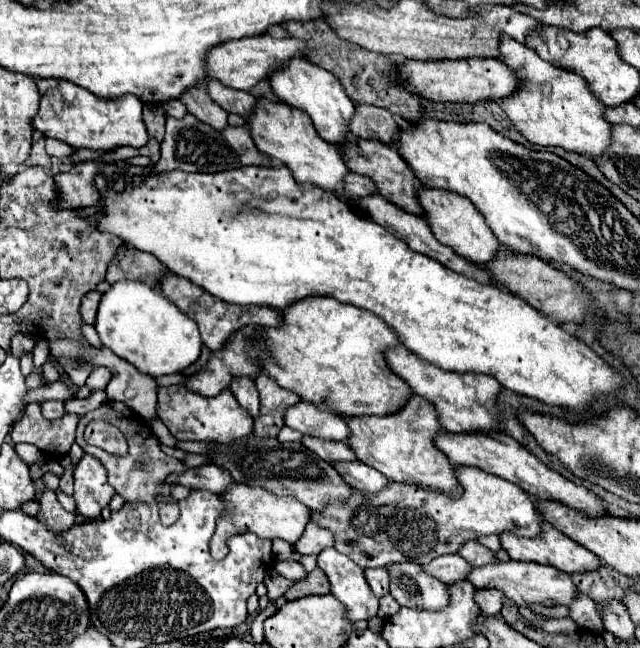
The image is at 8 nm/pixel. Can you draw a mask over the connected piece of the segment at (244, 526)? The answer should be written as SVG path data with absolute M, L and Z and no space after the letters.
M231 484L219 496L225 504L225 512L217 520L217 530L209 542L211 556L217 560L223 558L223 552L227 552L227 540L235 534L253 532L261 538L269 538L269 540L283 538L289 544L295 544L301 538L301 532L305 530L305 526L309 522L311 510L305 508L305 504L301 504L299 500L293 500L293 498L279 498L263 488L253 488L247 484Z

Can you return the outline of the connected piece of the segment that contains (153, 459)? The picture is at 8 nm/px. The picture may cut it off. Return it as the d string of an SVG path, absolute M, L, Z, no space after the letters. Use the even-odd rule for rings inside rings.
M105 402L105 404L101 404L97 410L93 410L93 412L89 412L89 414L85 414L85 416L79 418L75 442L77 442L87 454L95 456L95 458L107 468L107 472L109 472L109 484L111 484L111 486L115 488L115 492L121 494L127 502L147 502L147 504L153 504L153 502L155 502L155 496L157 496L159 492L161 492L163 496L167 496L171 502L161 504L159 518L161 518L161 524L163 524L163 526L175 524L175 520L179 518L179 506L177 506L175 500L171 498L171 494L169 494L171 484L167 484L165 478L167 478L169 474L173 474L173 472L177 472L177 474L185 472L187 466L183 466L179 460L167 456L167 454L159 448L157 436L151 432L151 428L147 426L147 422L141 420L141 416L137 416L131 408L127 408L127 406L121 404L121 402ZM91 420L105 420L105 422L117 426L117 428L123 432L123 436L127 438L127 444L129 444L127 456L113 456L113 454L107 454L105 450L101 450L101 448L89 446L89 444L83 440L83 430L85 430L87 422L91 422Z

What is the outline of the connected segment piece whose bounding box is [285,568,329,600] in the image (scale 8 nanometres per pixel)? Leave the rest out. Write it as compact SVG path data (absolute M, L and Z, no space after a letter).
M315 568L303 580L295 582L285 592L285 598L287 600L297 600L297 598L311 596L311 594L329 594L329 580L327 580L327 576L325 576L325 572L321 568Z

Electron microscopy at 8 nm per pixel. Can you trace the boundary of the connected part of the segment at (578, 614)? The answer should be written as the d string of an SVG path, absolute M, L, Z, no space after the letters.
M579 592L579 596L575 596L575 600L569 604L569 616L577 622L579 628L585 628L591 632L601 632L603 622L597 616L595 608L597 608L595 602L587 594Z

